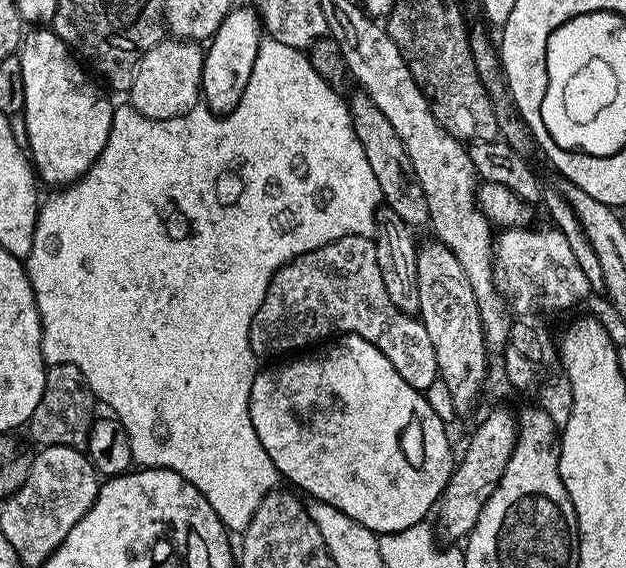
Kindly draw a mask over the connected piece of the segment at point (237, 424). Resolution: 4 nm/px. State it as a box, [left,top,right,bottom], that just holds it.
[24,38,383,534]

